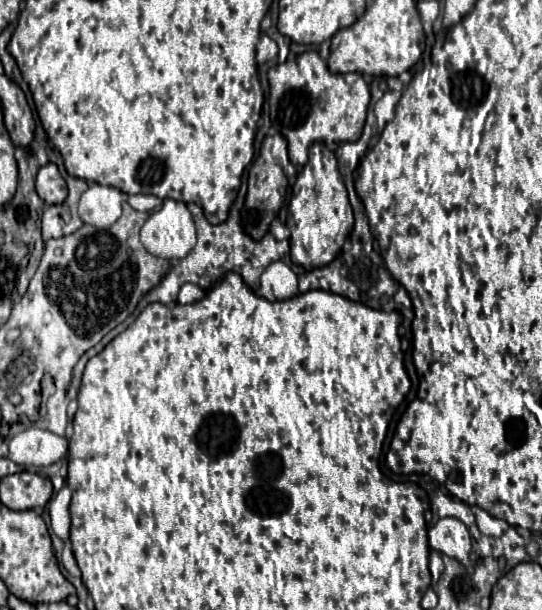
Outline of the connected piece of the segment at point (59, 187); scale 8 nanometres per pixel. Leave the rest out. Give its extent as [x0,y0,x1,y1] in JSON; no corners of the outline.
[35,163,68,205]

